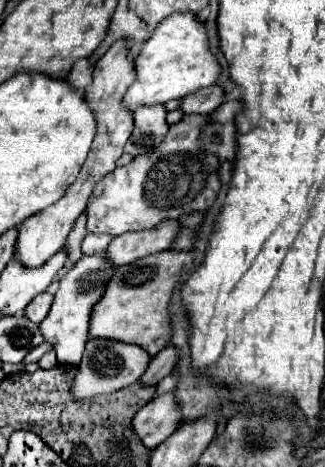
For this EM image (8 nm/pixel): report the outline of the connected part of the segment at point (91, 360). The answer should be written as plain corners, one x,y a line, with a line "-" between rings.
89,340
81,358
81,364
77,366
75,382
71,384
71,396
75,400
87,400
95,398
99,394
111,394
125,386
135,384
141,374
147,370
151,356
141,350
139,346
113,342
113,340

